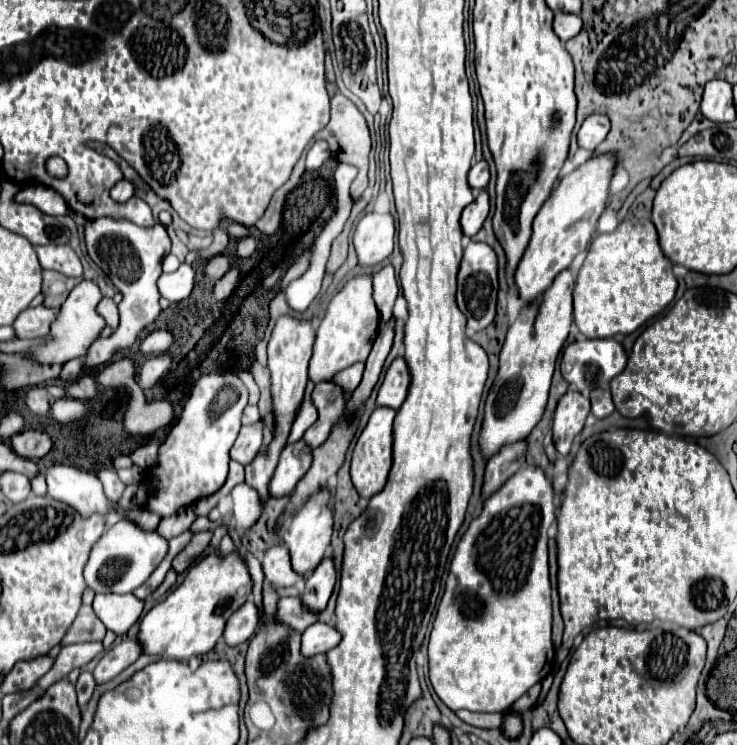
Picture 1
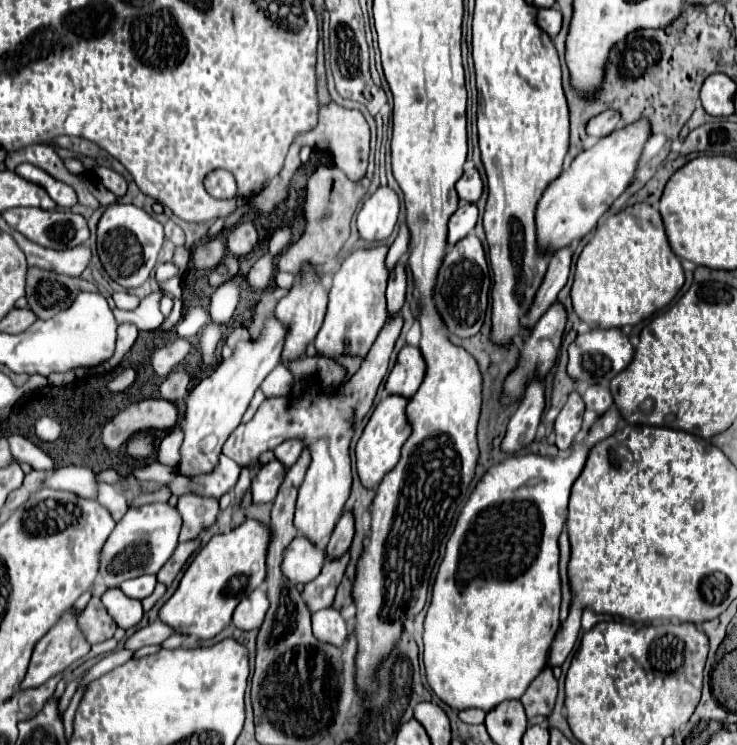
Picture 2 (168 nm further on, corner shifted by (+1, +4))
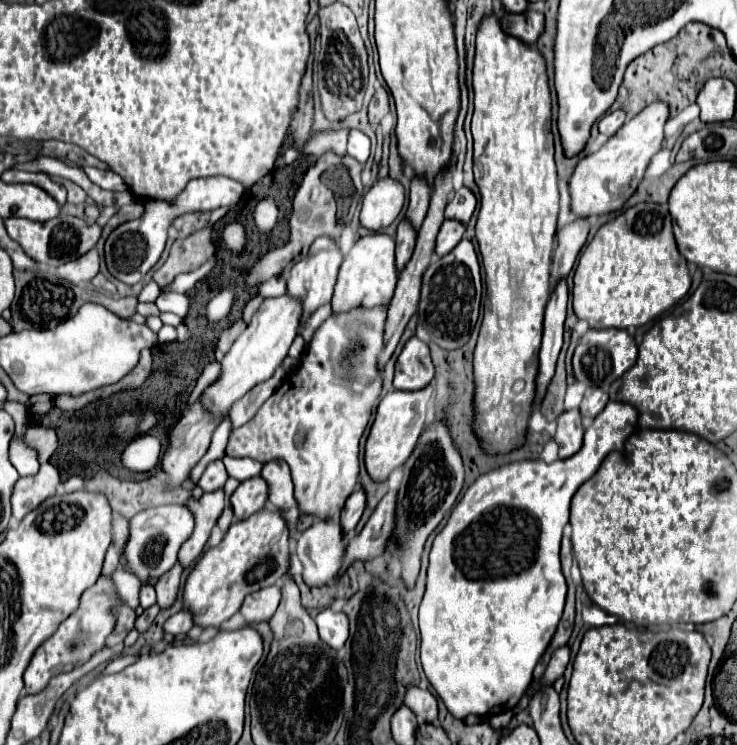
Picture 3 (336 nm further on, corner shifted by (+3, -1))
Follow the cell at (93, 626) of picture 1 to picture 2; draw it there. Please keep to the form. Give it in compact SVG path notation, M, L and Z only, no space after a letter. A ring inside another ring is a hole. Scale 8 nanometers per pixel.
M100 597L90 599L88 607L80 615L80 625L82 625L90 643L100 643L100 641L112 639L114 631L118 629L116 621L108 615Z

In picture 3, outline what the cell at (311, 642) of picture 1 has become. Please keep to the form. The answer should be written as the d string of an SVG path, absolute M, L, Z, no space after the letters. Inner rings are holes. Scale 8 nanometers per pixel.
M330 608L320 610L320 614L316 616L316 624L322 642L326 642L334 650L344 646L348 638L348 618L344 612L332 612Z

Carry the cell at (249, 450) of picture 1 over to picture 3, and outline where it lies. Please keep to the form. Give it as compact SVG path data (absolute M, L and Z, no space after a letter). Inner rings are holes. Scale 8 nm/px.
M386 306L372 310L354 310L350 314L328 318L308 344L304 354L308 358L302 358L300 366L282 380L280 388L264 402L258 414L248 424L232 432L228 440L228 456L252 458L262 464L276 458L284 458L292 470L298 510L304 516L314 516L316 520L338 518L346 498L352 494L352 490L356 490L360 470L358 442L370 420L372 404L376 402L382 388L382 376L376 368L376 358L382 348L384 320Z

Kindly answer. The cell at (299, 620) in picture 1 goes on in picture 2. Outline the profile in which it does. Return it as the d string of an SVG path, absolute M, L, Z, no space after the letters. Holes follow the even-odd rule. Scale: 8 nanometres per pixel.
M346 551L338 559L326 561L322 573L314 581L306 583L306 587L304 587L304 599L306 599L306 603L308 603L312 613L332 605L336 589L338 589L338 585L342 581L342 575L346 571L348 561L350 561L350 551Z

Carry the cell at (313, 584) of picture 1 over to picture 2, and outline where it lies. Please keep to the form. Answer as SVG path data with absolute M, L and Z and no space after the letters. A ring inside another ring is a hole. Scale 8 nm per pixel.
M344 511L328 541L328 547L326 547L328 559L334 559L334 557L340 557L342 553L346 553L352 543L352 537L354 537L354 515L352 515L352 511Z

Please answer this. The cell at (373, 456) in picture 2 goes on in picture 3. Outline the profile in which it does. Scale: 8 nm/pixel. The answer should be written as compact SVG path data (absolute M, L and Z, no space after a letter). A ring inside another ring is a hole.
M426 386L424 390L418 390L418 392L392 390L380 400L374 424L370 428L370 434L368 434L368 440L364 446L364 466L374 482L384 482L394 468L402 466L408 460L408 456L414 450L418 436L426 424L426 408L428 408L430 394L432 394L430 386Z

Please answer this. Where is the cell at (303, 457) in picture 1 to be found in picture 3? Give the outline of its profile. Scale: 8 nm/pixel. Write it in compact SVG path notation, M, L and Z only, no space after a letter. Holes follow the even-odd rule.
M256 476L240 482L240 486L230 498L230 504L234 508L234 514L240 520L244 520L250 518L254 512L262 510L266 500L268 500L268 484L264 484L264 478Z

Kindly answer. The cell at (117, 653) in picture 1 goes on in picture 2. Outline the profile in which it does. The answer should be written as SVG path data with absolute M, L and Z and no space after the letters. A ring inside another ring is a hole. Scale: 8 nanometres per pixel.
M154 621L150 625L142 627L140 631L136 631L132 637L128 637L124 647L136 651L136 649L140 649L144 645L158 645L158 643L166 641L170 635L174 635L174 627L170 627L170 625L162 623L162 621Z

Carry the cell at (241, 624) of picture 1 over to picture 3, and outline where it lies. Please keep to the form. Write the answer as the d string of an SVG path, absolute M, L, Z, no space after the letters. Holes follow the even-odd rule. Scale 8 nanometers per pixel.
M278 586L262 588L262 590L254 592L254 594L248 594L248 598L242 602L240 614L244 616L246 624L266 622L276 612L278 602L280 602L280 588Z

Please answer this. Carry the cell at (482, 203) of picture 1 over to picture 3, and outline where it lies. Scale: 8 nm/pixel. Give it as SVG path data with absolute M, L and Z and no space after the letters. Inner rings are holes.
M444 220L438 240L436 240L436 254L444 256L450 250L454 250L454 246L462 240L464 232L466 232L466 224L456 222L456 220Z

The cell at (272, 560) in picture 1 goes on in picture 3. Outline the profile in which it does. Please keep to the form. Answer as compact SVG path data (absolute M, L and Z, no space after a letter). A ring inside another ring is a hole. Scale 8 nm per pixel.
M314 522L306 528L296 544L296 556L300 558L304 572L304 584L326 586L340 570L344 558L346 536L336 522Z

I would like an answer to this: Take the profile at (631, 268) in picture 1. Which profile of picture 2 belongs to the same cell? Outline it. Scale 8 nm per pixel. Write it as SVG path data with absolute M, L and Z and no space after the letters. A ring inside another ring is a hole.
M636 203L608 217L576 261L572 305L576 315L592 329L636 325L666 307L684 285L684 269L670 249L660 211Z

